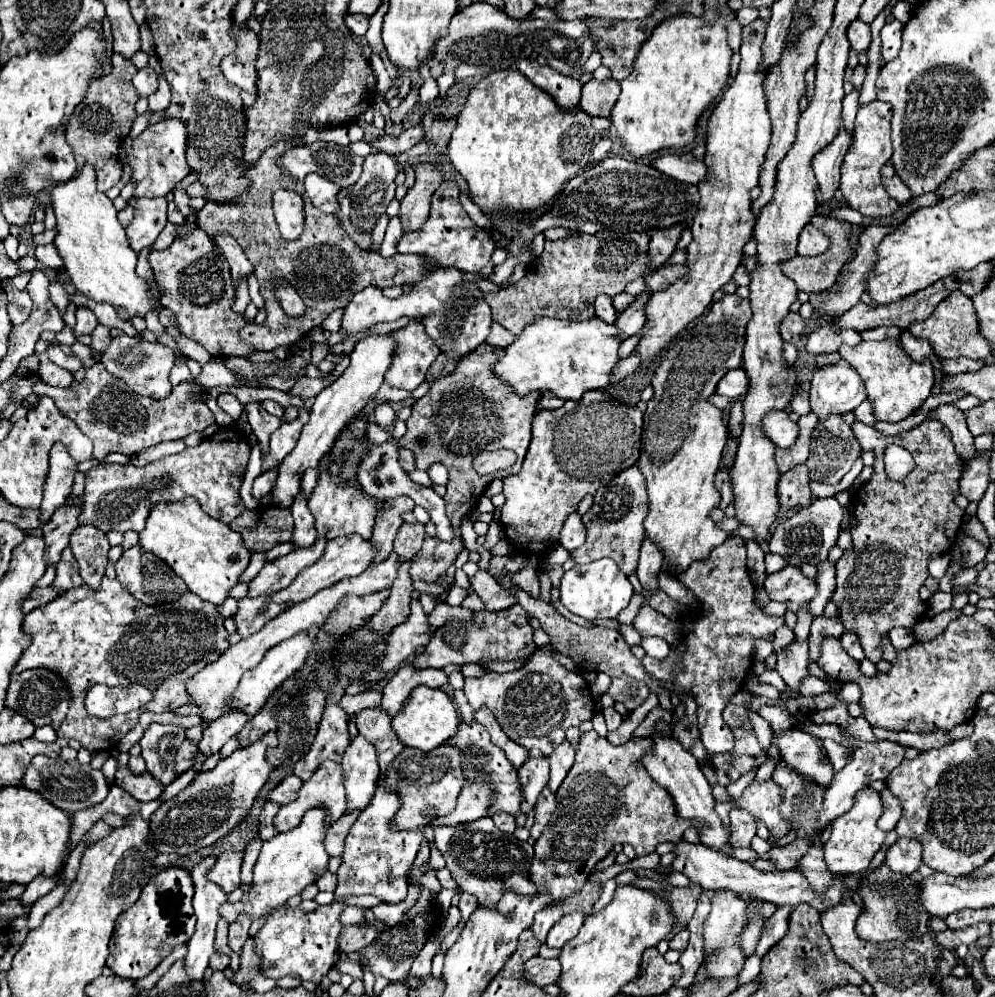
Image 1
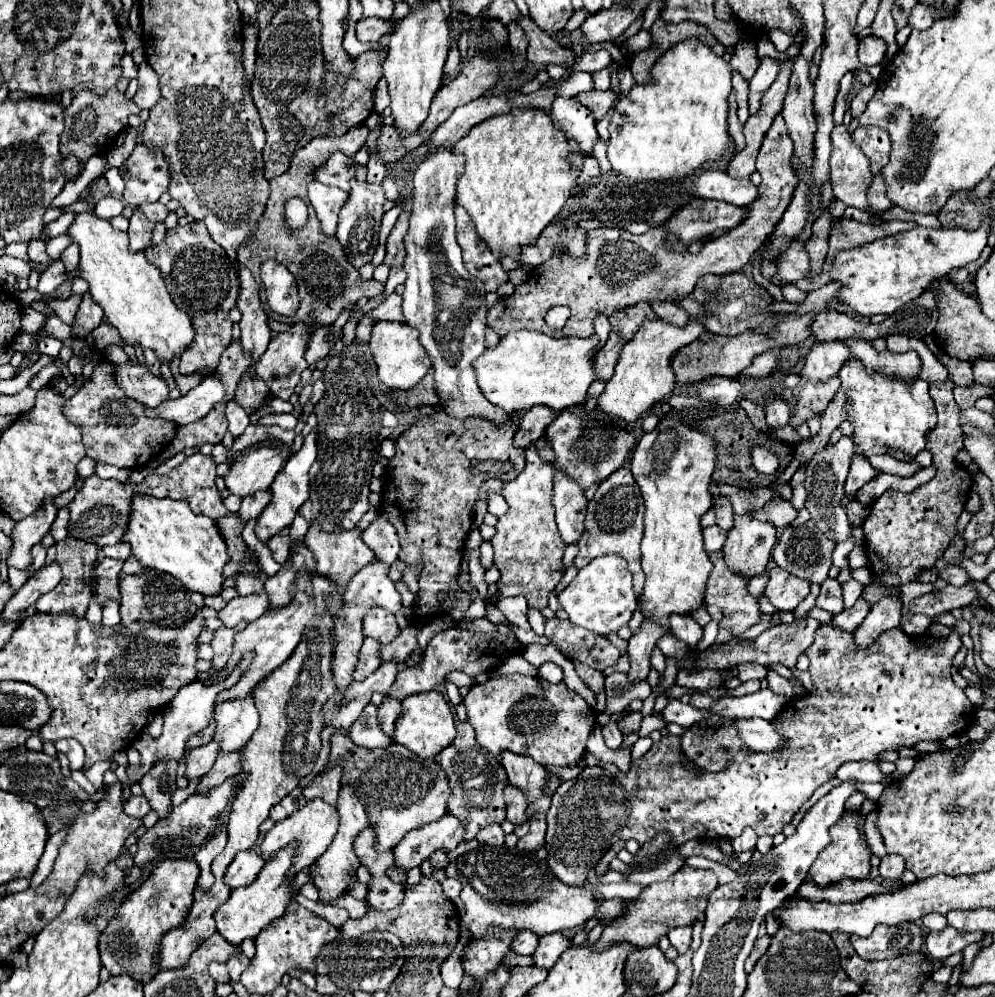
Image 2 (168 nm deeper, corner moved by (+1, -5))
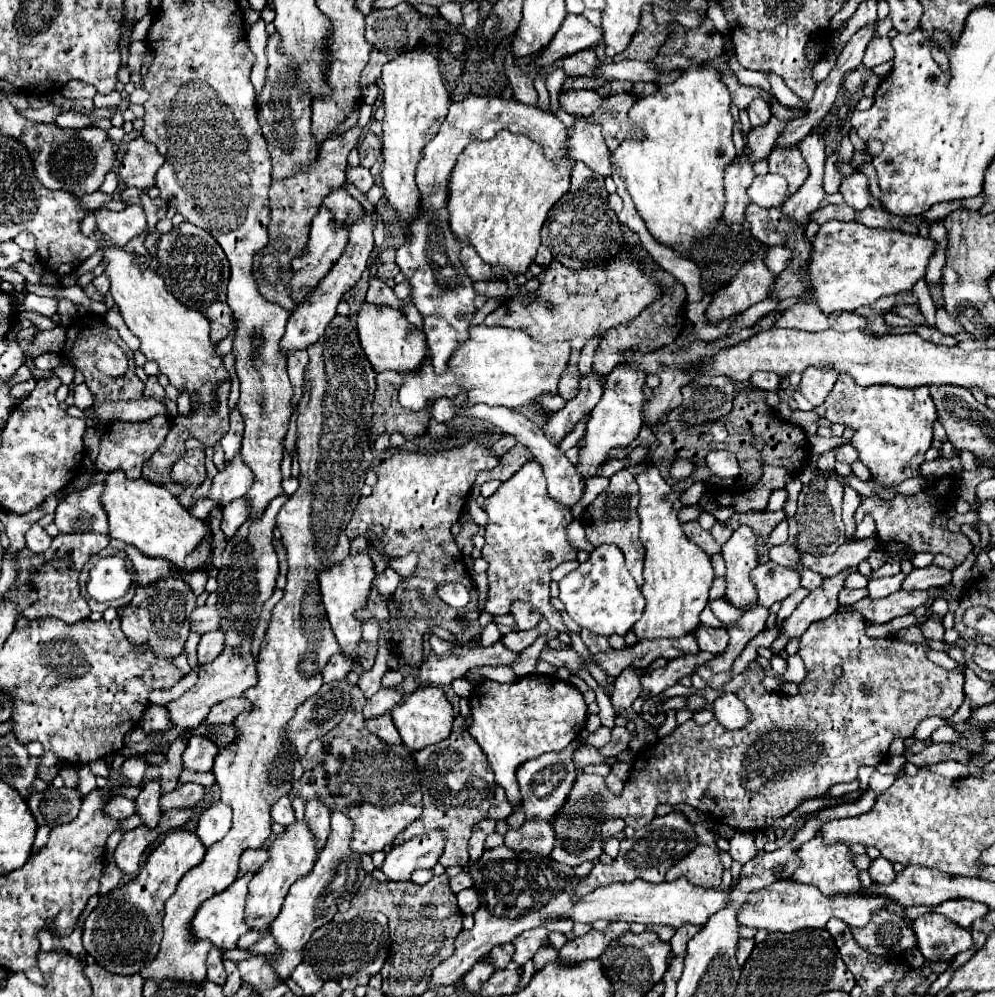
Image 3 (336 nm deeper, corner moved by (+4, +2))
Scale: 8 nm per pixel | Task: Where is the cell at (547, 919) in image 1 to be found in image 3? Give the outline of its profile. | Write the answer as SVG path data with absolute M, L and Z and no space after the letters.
M507 943L507 945L497 945L491 949L491 959L493 959L493 967L495 969L505 969L505 965L509 965L511 961L511 955L513 955L513 945Z

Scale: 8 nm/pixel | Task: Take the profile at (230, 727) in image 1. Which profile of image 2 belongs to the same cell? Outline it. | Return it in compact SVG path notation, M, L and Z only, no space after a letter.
M214 740L206 746L190 750L190 756L186 760L186 778L200 778L204 776L204 772L210 772L218 752L220 752L220 744L216 744Z

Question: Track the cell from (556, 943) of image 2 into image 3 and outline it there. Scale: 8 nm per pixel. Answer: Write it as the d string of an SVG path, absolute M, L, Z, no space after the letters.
M537 927L537 929L529 929L529 933L521 933L513 939L513 947L515 947L515 953L513 953L513 961L521 967L525 965L535 953L539 947L545 945L549 937L549 931L543 929L543 927Z

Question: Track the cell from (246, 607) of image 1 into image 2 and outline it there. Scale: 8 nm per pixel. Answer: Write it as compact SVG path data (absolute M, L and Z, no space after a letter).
M218 628L214 632L214 640L210 642L212 648L214 648L214 658L212 658L212 668L210 670L222 670L232 654L232 648L234 648L234 634L236 634L236 628Z

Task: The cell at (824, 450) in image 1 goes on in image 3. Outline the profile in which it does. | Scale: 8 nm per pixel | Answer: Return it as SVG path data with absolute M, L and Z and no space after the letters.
M825 471L821 479L813 481L811 485L803 487L799 493L799 505L797 505L797 547L801 553L811 555L831 555L845 543L845 529L841 521L841 501L843 501L843 485L837 477L831 477L831 471Z

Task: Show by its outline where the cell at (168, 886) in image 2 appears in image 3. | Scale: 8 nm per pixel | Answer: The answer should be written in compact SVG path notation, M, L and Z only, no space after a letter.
M179 829L167 833L163 843L147 857L147 863L133 881L99 897L97 907L83 923L83 945L87 953L95 957L103 969L117 975L139 973L149 961L153 961L163 937L161 919L165 899L175 893L181 877L203 861L205 851L205 845L197 841L193 831Z

